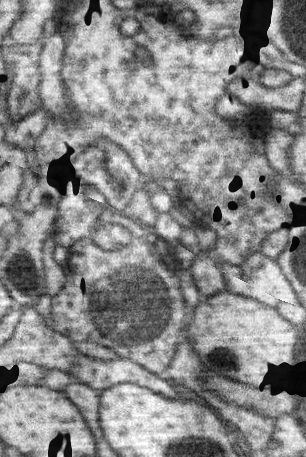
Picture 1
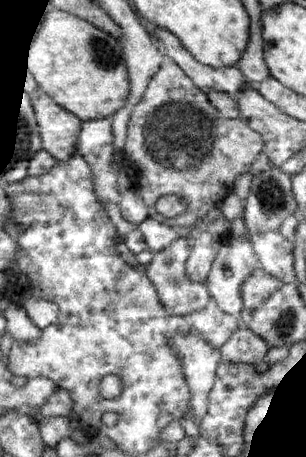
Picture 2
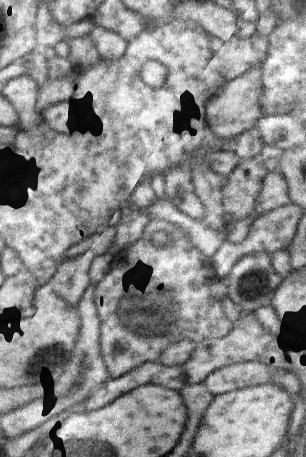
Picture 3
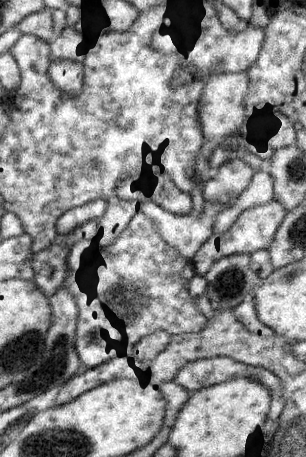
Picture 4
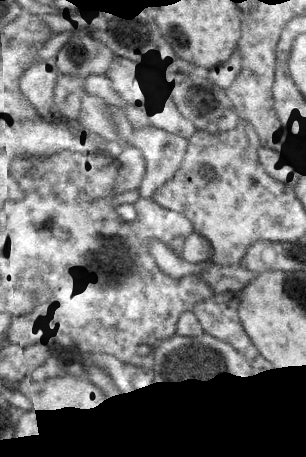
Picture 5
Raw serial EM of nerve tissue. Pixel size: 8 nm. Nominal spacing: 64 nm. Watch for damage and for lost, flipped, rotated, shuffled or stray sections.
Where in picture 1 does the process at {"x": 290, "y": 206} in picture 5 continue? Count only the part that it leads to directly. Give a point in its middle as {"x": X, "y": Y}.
{"x": 127, "y": 300}

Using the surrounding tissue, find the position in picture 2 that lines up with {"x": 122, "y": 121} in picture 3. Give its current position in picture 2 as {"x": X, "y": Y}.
{"x": 97, "y": 332}

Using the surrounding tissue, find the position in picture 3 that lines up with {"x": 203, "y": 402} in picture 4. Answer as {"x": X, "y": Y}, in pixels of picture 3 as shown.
{"x": 228, "y": 406}

